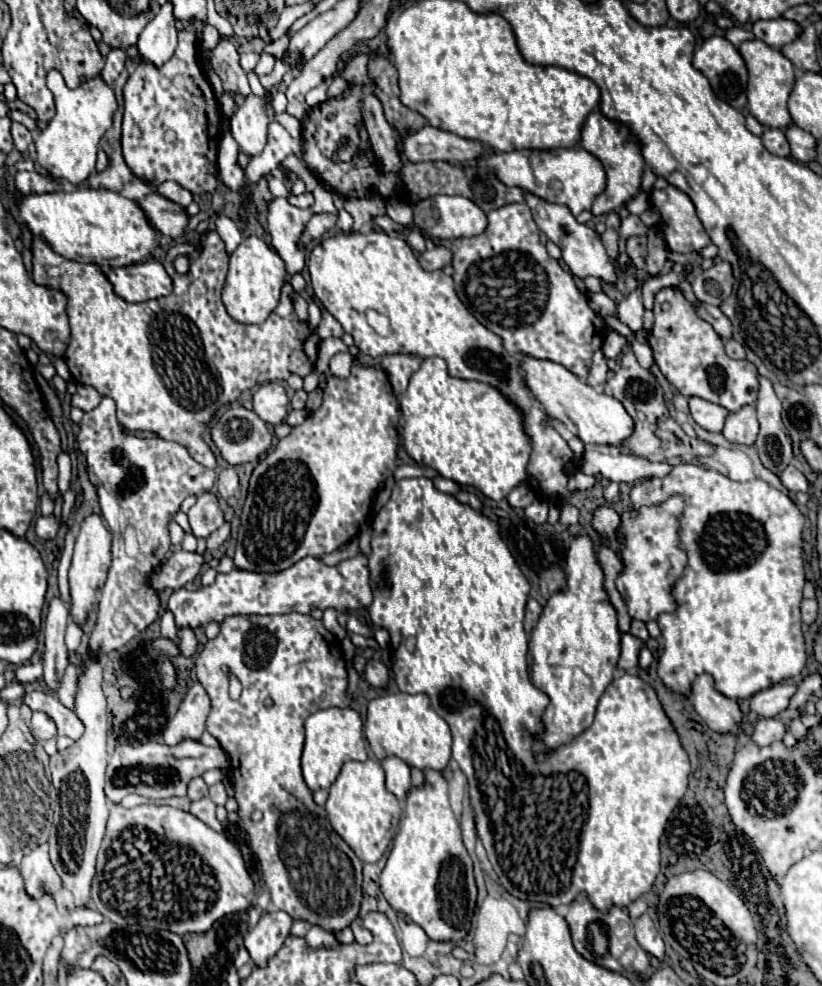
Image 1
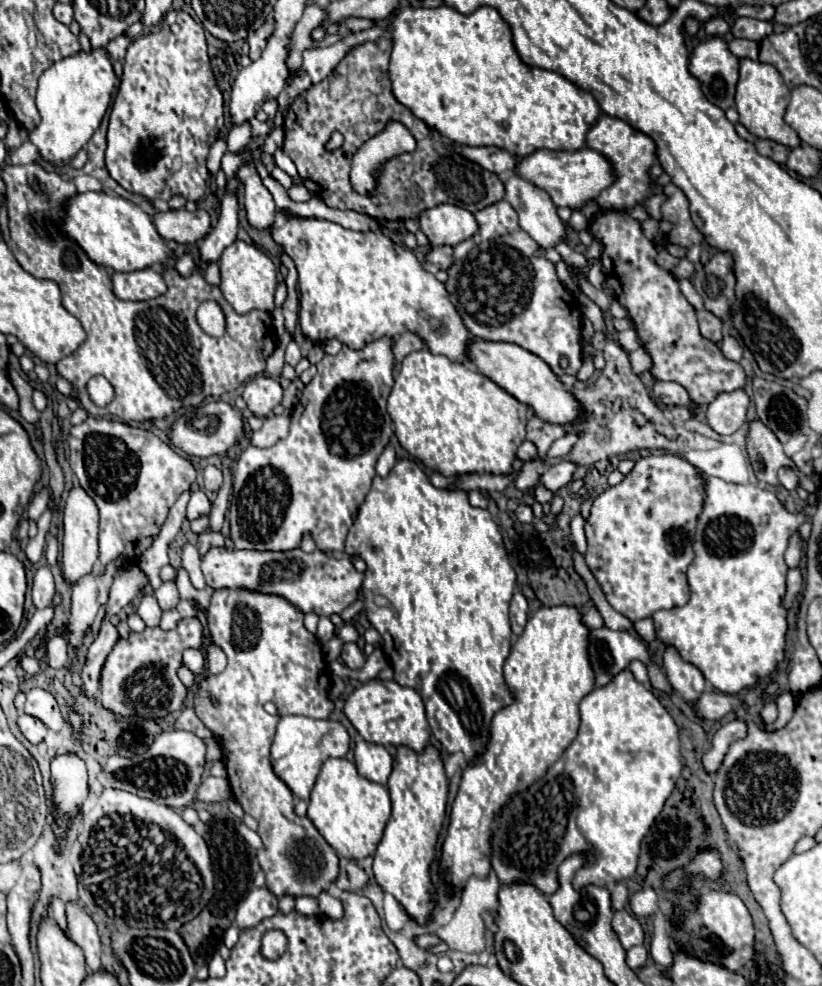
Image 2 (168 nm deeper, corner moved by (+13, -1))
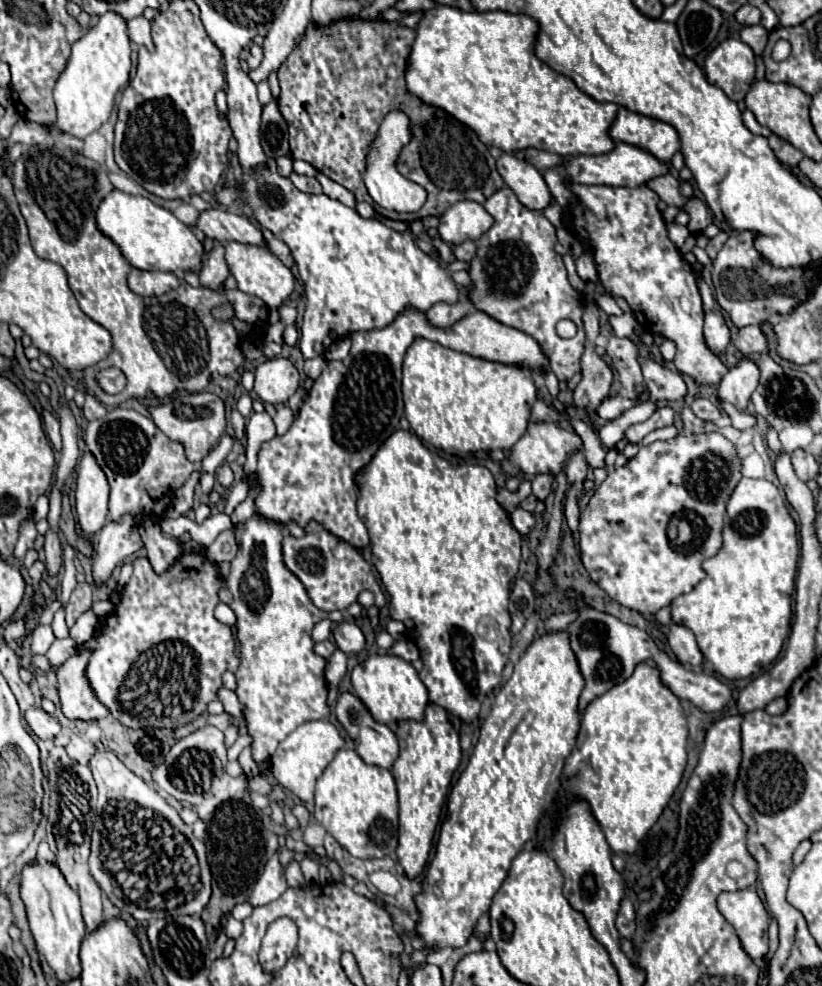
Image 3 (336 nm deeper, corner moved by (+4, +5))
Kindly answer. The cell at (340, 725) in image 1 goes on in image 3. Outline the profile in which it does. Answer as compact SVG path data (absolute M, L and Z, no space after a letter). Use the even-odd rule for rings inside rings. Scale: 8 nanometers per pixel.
M311 720L297 726L277 748L277 752L271 758L271 772L275 780L291 790L295 796L299 796L305 804L313 802L313 790L317 778L323 774L327 764L333 760L339 748L345 746L343 736L329 720Z

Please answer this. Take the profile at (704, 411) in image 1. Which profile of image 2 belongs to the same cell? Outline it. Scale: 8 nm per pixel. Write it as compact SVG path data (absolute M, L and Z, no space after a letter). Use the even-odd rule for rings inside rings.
M656 380L654 386L652 386L652 394L654 394L654 398L658 398L668 408L672 408L672 406L686 406L690 410L696 408L696 404L690 400L688 392L676 382Z

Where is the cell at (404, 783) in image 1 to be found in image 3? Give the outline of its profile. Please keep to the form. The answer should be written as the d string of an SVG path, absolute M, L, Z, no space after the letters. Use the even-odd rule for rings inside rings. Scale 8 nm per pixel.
M343 692L339 696L337 706L335 706L335 714L337 714L337 720L343 724L343 728L347 730L347 734L353 738L355 750L363 758L363 762L369 766L379 766L379 768L391 770L391 766L395 764L395 760L399 756L399 746L397 746L395 734L389 730L389 726L375 722L371 718L371 714L365 710L363 702L351 692Z

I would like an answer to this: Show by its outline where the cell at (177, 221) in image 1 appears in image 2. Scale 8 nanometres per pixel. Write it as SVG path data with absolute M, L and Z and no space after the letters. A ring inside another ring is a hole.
M186 208L168 210L168 212L158 212L152 218L158 228L158 234L178 244L194 244L212 230L210 214L206 210L196 210L196 212L188 212Z

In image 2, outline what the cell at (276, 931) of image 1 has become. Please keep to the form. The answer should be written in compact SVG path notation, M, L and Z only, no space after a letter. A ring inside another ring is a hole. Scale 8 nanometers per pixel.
M266 886L254 888L248 894L248 898L240 904L240 908L236 912L236 924L240 926L240 930L252 928L260 920L270 918L276 912L278 912L278 898L272 896L272 892L268 892Z

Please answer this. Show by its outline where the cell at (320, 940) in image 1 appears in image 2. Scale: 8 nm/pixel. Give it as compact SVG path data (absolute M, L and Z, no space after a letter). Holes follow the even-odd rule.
M300 896L296 898L296 910L304 916L318 916L318 900L314 896Z

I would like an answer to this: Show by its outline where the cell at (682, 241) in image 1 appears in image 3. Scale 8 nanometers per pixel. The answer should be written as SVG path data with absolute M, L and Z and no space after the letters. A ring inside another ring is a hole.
M693 196L693 198L689 198L687 200L687 204L683 206L683 210L689 214L689 224L687 224L687 228L689 228L689 232L691 234L701 234L711 222L713 222L713 214L709 212L709 208L707 208L707 204L703 202L703 200L699 200L697 196Z

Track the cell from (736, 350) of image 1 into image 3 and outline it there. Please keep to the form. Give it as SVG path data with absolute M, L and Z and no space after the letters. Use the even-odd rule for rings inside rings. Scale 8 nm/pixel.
M745 326L739 330L737 338L735 338L735 346L745 354L757 354L757 352L765 352L767 350L767 340L761 332L759 326Z

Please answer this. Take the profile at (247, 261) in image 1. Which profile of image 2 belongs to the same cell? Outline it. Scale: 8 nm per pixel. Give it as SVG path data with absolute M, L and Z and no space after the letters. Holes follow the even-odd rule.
M236 240L222 252L220 274L222 274L220 290L238 314L246 314L250 310L274 312L274 292L276 292L276 284L278 284L276 266L260 248L256 248L254 244Z

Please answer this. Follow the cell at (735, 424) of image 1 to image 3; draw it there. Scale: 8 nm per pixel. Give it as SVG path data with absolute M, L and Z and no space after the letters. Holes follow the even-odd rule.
M741 358L737 366L733 366L723 378L717 388L717 396L723 402L733 404L737 410L745 410L751 402L751 394L755 392L759 382L759 368L755 362Z

